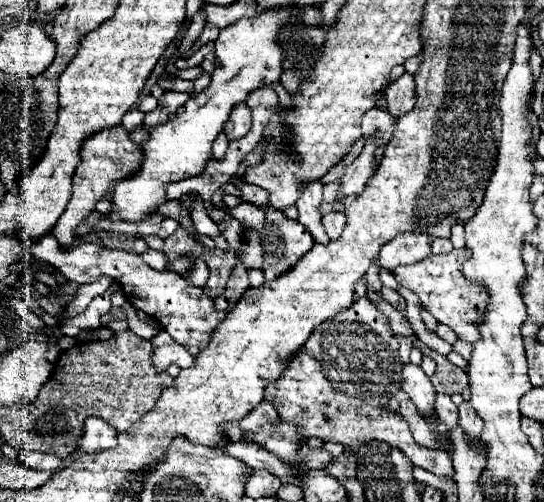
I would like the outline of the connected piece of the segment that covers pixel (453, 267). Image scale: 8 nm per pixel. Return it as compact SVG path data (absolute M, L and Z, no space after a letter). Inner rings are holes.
M467 248L461 250L451 250L449 254L431 254L425 260L419 260L417 264L411 266L399 266L395 268L395 278L403 288L413 290L421 304L437 318L437 322L447 324L459 340L465 342L475 342L479 340L475 324L483 316L483 308L487 304L485 292L477 284L469 284L463 274L461 274L461 264L471 256Z

